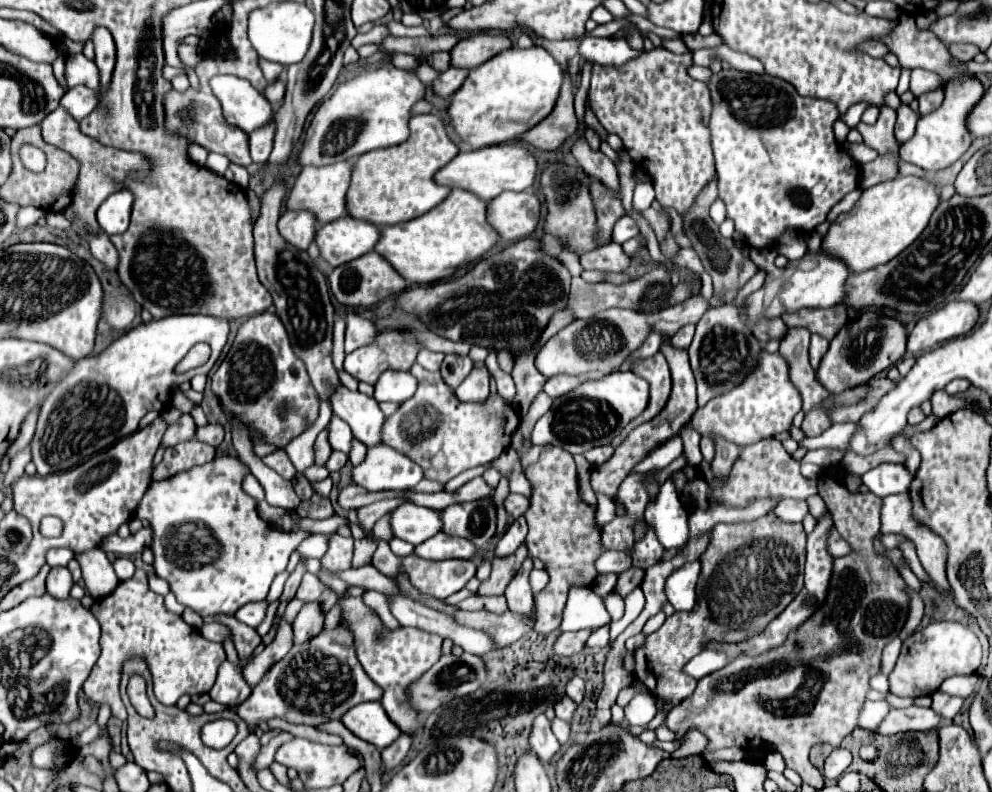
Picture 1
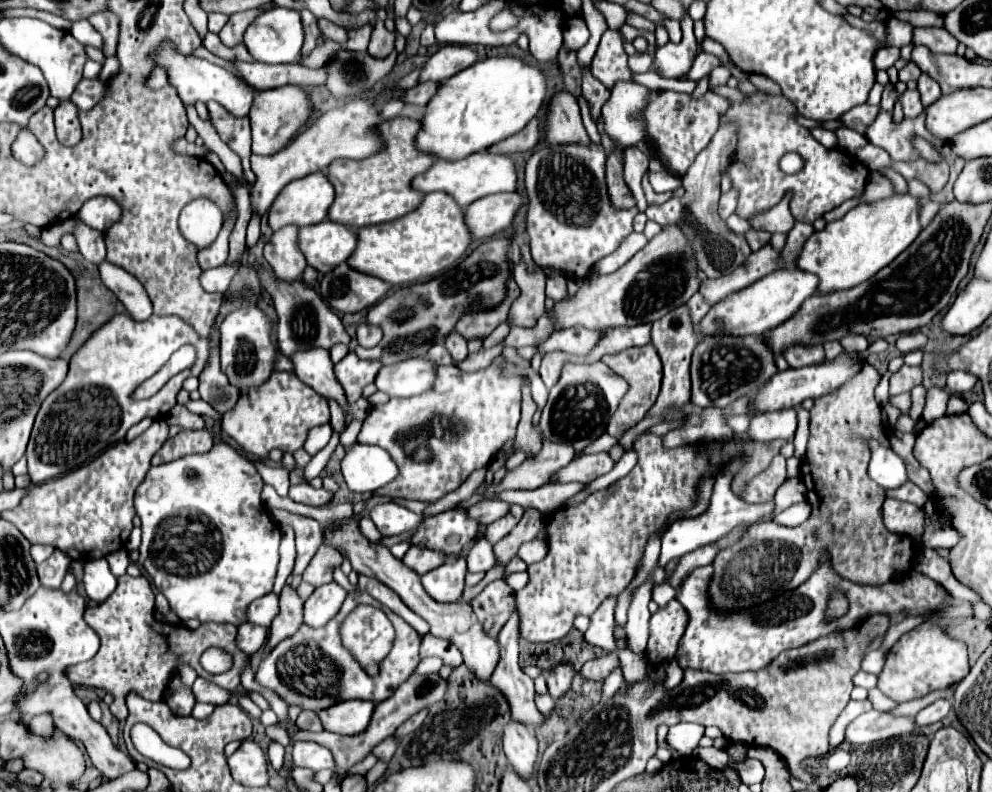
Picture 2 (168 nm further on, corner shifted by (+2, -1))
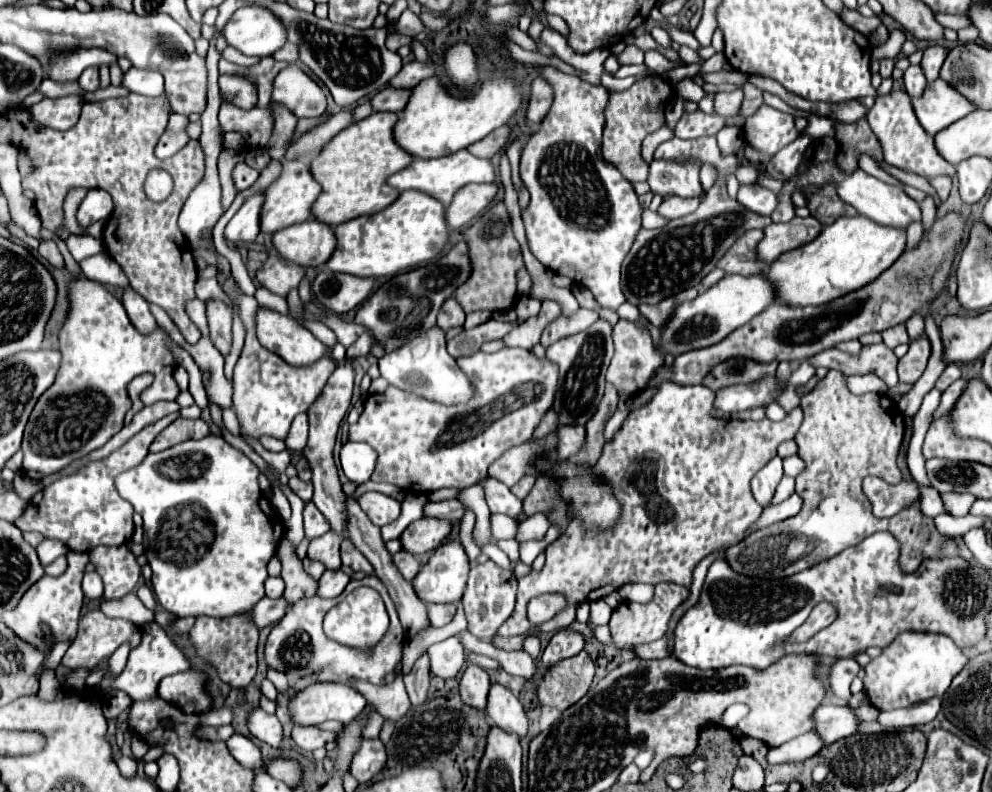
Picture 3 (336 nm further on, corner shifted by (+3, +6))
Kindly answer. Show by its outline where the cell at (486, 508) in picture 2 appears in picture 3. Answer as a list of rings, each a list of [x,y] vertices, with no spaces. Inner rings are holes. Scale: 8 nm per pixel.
[[[443,500],[443,502],[429,502],[425,506],[425,516],[435,516],[435,518],[447,518],[459,522],[463,514],[467,512],[467,506],[461,504],[459,500]]]

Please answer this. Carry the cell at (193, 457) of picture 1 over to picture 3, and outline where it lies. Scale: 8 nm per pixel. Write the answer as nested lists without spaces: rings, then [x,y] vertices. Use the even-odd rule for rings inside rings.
[[[177,418],[171,426],[167,426],[149,446],[151,452],[161,452],[167,450],[179,442],[185,440],[199,440],[209,434],[209,426],[199,418],[199,420],[187,420],[187,418]]]

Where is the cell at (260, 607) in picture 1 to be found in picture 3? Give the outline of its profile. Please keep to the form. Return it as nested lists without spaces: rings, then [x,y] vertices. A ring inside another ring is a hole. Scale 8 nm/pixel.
[[[267,578],[265,596],[267,598],[281,598],[281,594],[283,594],[283,578]]]

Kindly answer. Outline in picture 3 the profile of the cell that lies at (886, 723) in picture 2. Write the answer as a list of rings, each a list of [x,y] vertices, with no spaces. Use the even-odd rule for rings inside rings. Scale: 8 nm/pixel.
[[[819,706],[815,712],[815,728],[825,744],[857,734],[861,724],[861,718],[849,706]]]

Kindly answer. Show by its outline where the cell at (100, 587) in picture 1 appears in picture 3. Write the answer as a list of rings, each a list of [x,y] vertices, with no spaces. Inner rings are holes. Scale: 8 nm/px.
[[[95,570],[87,572],[83,576],[83,592],[85,592],[85,596],[89,596],[93,600],[103,598],[103,582],[101,582],[101,576]]]

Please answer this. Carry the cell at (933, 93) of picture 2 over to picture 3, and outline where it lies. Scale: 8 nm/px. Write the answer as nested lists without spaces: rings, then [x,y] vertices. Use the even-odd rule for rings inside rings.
[[[929,46],[925,52],[923,52],[923,60],[921,60],[921,68],[923,68],[923,74],[927,78],[927,82],[933,82],[939,78],[939,70],[943,66],[943,60],[947,56],[947,50],[943,46]]]

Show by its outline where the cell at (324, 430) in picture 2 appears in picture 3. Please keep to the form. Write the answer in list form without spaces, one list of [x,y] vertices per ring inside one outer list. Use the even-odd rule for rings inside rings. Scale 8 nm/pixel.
[[[299,414],[293,420],[293,426],[289,430],[289,436],[285,438],[285,444],[293,452],[303,450],[307,446],[307,436],[309,436],[309,418],[307,418],[307,414]]]

